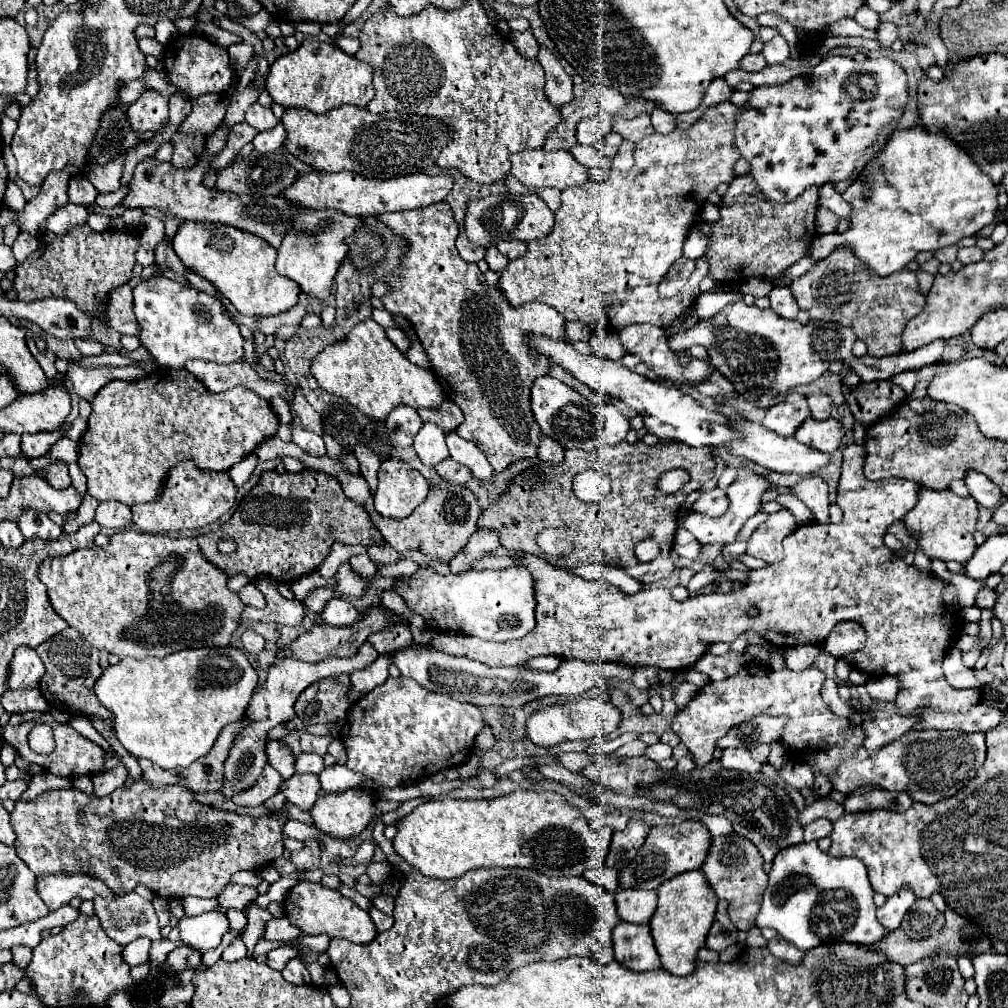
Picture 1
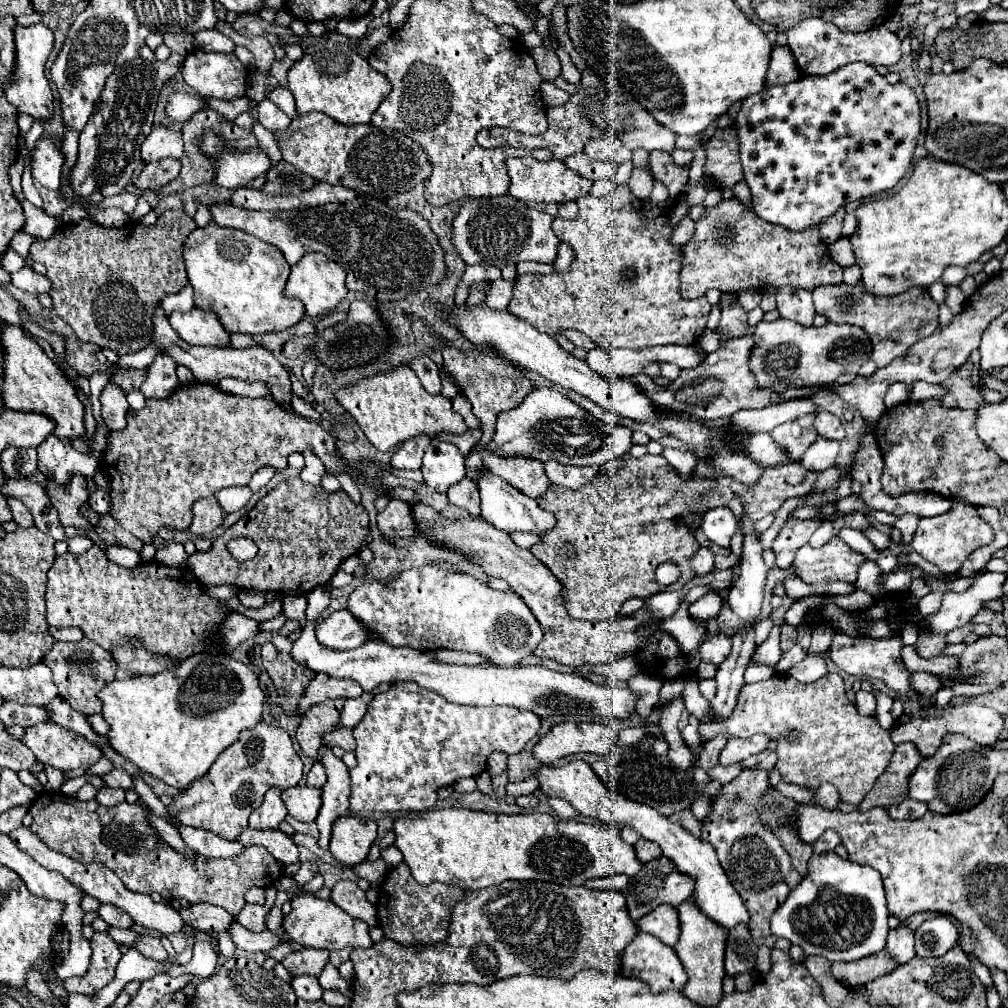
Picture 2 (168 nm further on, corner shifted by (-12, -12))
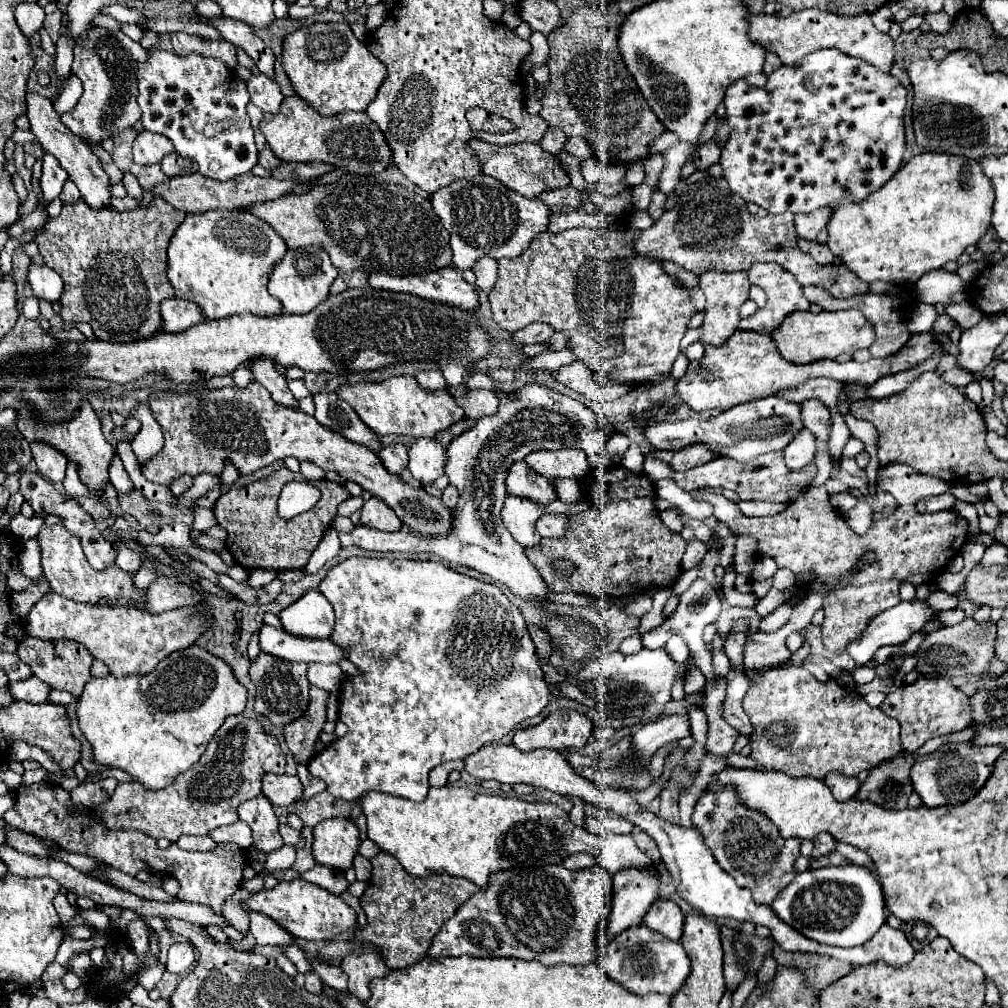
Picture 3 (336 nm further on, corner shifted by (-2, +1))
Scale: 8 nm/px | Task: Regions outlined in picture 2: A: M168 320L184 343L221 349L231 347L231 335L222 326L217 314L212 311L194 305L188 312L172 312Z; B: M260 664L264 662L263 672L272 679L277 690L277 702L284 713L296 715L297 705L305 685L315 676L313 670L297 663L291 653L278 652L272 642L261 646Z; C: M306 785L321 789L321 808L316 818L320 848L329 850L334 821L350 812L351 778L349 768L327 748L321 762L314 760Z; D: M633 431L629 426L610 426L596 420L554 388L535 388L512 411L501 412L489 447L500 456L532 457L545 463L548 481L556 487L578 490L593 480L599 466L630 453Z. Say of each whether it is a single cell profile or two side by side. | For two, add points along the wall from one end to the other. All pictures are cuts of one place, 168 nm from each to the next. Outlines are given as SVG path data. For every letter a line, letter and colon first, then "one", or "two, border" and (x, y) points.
A: one
B: one
C: two, border (321, 761), (325, 769), (326, 780), (320, 788)
D: two, border (545, 463), (549, 459), (555, 459), (569, 465), (594, 465), (597, 467)

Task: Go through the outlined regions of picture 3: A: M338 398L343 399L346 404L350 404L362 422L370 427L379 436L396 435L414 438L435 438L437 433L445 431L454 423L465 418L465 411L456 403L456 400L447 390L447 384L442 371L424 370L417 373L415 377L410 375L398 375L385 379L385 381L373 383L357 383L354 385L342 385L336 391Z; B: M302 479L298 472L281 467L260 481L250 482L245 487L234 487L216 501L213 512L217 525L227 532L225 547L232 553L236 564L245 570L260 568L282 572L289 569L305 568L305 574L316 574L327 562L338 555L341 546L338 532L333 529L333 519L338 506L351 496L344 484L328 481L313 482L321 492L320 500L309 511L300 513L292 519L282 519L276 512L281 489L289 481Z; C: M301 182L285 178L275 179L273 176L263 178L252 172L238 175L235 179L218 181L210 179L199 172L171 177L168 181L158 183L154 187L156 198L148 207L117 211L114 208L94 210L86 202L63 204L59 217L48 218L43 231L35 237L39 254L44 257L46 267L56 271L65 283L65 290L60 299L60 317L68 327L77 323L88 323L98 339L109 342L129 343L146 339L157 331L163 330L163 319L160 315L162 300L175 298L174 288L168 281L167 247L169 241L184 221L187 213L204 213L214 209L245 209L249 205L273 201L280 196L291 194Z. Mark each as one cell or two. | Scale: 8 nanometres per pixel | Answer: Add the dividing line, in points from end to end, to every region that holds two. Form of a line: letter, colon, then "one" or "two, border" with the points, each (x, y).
A: two, border (415, 377), (415, 380), (427, 390), (446, 389)
B: two, border (331, 526), (322, 535), (311, 552), (305, 568)
C: two, border (156, 197), (163, 198), (175, 208), (186, 213)

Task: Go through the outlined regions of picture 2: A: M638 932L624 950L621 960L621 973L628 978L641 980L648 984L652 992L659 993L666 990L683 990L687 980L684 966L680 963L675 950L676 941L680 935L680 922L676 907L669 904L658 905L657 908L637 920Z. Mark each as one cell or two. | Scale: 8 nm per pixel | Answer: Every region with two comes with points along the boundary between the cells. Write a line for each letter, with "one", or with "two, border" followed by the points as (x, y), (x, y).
A: two, border (638, 931), (651, 933), (672, 947)

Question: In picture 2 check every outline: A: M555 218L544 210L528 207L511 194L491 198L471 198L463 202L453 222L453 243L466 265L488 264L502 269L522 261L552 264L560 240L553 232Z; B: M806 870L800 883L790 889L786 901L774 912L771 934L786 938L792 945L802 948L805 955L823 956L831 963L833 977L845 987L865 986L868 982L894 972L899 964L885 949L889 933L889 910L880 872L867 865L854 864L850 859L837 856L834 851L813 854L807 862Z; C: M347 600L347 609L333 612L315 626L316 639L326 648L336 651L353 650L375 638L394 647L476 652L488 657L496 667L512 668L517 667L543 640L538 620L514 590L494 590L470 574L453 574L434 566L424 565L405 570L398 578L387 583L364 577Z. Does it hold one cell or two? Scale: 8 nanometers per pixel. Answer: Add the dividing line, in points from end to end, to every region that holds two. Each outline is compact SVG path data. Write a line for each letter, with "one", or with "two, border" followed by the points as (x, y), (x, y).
A: one
B: two, border (884, 949), (851, 961), (836, 960), (831, 963)
C: two, border (346, 609), (351, 611), (371, 631), (374, 637)

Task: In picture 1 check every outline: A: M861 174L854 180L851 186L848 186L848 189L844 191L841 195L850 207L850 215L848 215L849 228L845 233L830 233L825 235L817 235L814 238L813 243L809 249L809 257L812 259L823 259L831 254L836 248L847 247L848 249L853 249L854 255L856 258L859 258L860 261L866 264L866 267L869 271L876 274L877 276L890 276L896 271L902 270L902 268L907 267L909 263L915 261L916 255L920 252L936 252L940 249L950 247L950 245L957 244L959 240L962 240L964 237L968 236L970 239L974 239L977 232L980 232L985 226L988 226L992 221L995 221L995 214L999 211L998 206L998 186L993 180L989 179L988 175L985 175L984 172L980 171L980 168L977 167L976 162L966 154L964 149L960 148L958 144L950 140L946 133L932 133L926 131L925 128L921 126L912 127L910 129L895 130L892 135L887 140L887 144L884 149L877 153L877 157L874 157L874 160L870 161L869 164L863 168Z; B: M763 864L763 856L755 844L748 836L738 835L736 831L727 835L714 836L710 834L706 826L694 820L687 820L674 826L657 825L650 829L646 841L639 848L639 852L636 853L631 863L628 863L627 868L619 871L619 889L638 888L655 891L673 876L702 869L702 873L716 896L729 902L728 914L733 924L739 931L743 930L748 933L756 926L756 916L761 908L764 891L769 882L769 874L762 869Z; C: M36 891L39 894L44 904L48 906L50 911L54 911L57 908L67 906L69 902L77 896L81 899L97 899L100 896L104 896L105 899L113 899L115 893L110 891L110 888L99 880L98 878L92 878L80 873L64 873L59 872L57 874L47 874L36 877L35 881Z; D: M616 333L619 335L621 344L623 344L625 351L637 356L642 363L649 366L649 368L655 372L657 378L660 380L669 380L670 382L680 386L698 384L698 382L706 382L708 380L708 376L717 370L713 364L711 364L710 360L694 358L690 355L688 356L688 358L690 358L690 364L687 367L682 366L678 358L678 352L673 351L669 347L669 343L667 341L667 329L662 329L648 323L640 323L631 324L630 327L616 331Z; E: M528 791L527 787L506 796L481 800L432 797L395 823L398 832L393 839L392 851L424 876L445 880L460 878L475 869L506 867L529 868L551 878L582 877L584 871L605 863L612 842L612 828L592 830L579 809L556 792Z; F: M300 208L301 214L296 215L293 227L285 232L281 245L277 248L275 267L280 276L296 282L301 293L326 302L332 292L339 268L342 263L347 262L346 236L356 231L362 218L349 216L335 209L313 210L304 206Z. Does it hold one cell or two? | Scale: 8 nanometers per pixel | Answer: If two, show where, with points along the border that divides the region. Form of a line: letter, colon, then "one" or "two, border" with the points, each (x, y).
A: one
B: two, border (711, 835), (709, 847), (701, 863), (701, 868)
C: one
D: one
E: one
F: one

